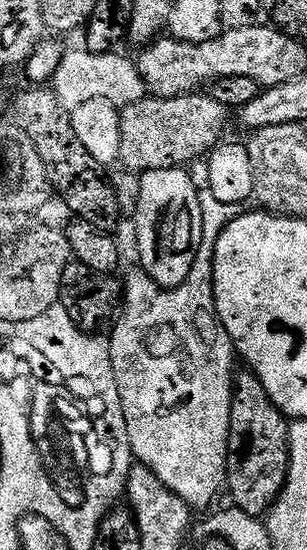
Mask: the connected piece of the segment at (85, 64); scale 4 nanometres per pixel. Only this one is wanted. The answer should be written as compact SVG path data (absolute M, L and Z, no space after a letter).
M78 47L75 51L63 54L59 69L51 80L51 85L59 91L61 102L72 110L91 100L105 99L119 109L137 104L148 96L149 88L138 64L119 52L95 54L86 48Z

